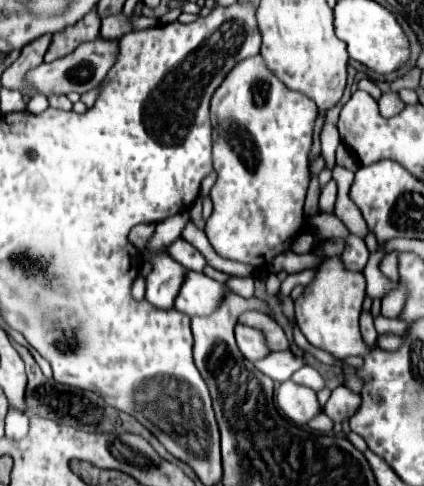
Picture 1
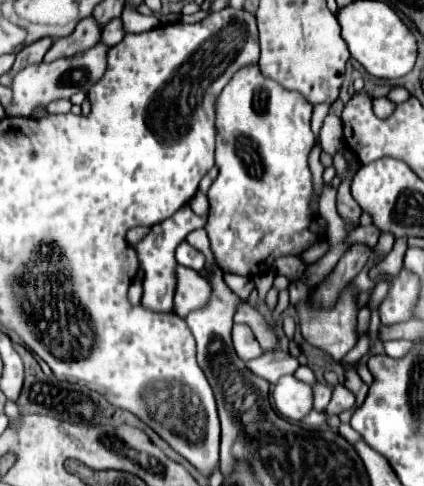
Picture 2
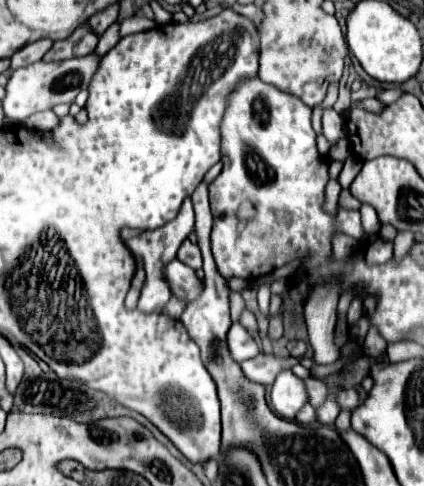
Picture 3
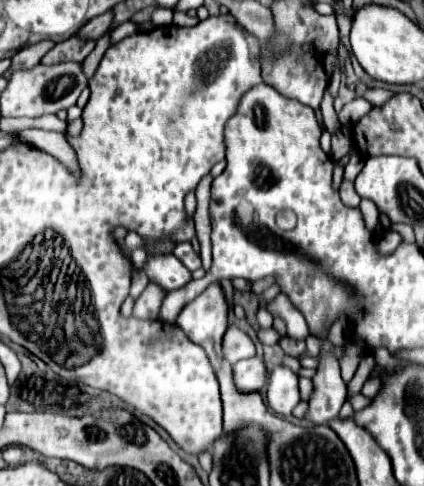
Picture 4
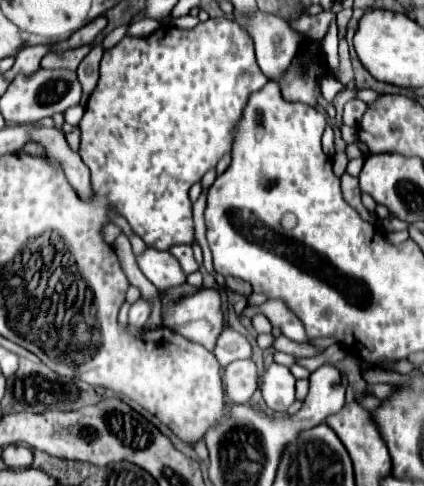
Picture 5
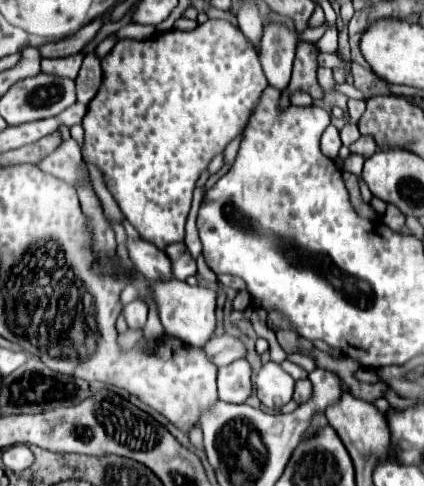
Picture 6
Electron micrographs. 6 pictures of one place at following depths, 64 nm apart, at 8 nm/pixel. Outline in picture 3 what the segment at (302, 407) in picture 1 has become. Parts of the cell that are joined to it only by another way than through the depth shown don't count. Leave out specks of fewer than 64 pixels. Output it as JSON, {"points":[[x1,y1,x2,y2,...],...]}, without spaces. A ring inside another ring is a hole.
{"points":[[282,370,274,384,272,384,272,392,270,392,270,402,272,408,278,416,294,420,296,412,304,406,306,402,306,394,304,394,304,382,294,376,290,370]]}

